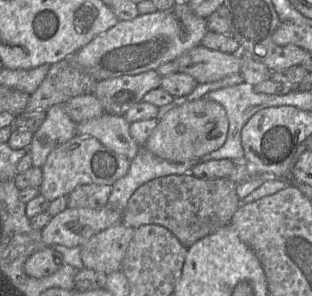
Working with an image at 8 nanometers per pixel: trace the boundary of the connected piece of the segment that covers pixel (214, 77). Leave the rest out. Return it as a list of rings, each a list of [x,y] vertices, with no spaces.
[[[197,45],[182,53],[177,59],[177,70],[193,77],[197,83],[210,83],[239,73],[239,54],[224,53]]]

